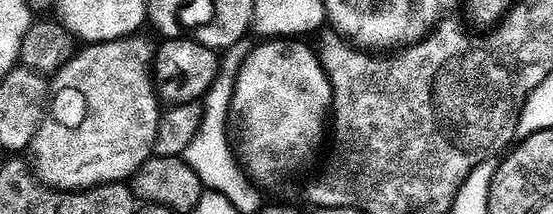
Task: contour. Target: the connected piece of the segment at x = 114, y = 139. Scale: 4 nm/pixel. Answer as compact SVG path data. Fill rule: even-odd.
M132 35L125 38L102 41L100 43L86 44L76 52L62 67L62 74L73 81L74 85L65 87L55 97L55 116L44 118L36 137L30 143L30 152L41 160L40 176L46 177L51 171L50 163L55 164L53 175L59 179L63 175L64 184L82 175L84 182L93 183L101 180L104 183L124 182L130 180L134 173L152 158L155 141L163 114L162 107L152 89L154 79L154 44L141 38L141 35ZM71 131L103 131L101 146L81 145L80 141L70 137Z

